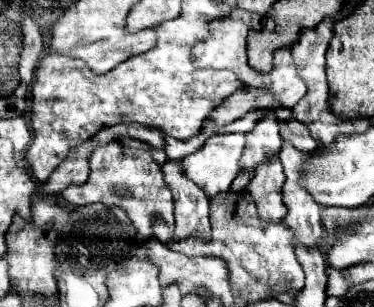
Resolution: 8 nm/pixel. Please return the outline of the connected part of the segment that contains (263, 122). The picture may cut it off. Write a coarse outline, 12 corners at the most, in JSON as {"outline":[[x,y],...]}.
{"outline":[[261,118],[241,156],[241,172],[253,172],[281,150],[279,120]]}

